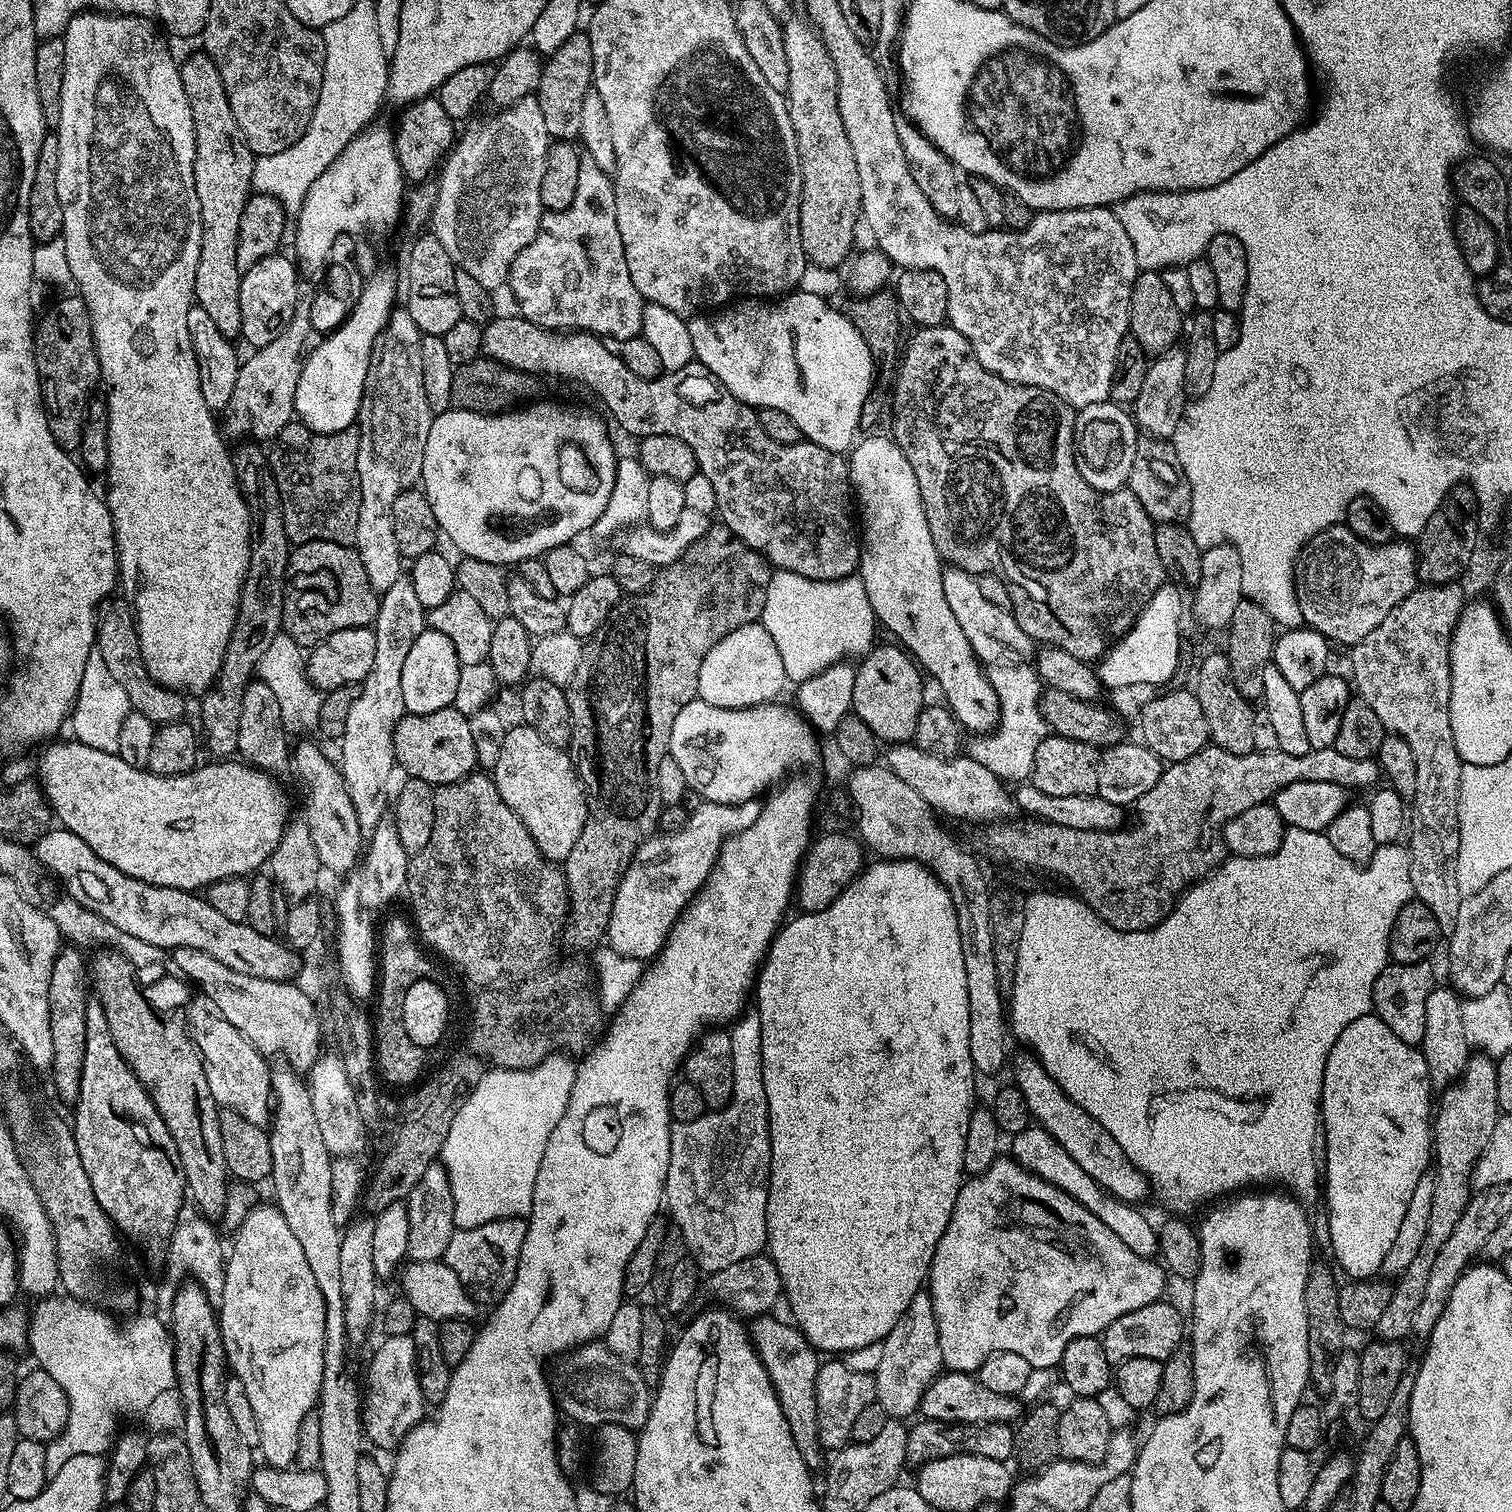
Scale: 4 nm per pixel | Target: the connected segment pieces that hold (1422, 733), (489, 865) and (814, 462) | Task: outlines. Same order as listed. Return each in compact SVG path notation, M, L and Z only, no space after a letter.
M1453 582L1451 584L1430 584L1416 587L1402 602L1398 602L1398 606L1394 606L1394 610L1390 610L1390 614L1386 614L1386 618L1382 618L1382 622L1378 622L1378 626L1374 626L1374 630L1370 630L1370 634L1366 634L1366 638L1362 638L1362 642L1353 644L1350 648L1350 652L1352 652L1352 676L1350 675L1350 680L1354 685L1355 695L1364 700L1366 706L1370 706L1370 710L1374 710L1374 714L1378 714L1378 722L1382 722L1384 729L1391 735L1406 738L1406 743L1409 744L1410 751L1414 754L1414 766L1418 766L1418 790L1410 801L1410 831L1406 836L1406 847L1412 857L1410 882L1415 899L1421 900L1426 906L1430 906L1434 918L1438 921L1441 937L1444 938L1451 936L1454 922L1458 922L1458 910L1462 899L1458 890L1456 867L1458 866L1458 846L1460 845L1460 783L1462 782L1464 764L1454 746L1454 730L1450 730L1450 646L1456 624L1464 613L1466 603L1462 585L1463 583Z
M477 770L471 776L462 778L458 782L441 784L434 794L434 834L430 834L430 842L421 852L415 853L408 862L408 883L406 896L412 899L412 916L415 931L425 945L429 944L436 952L441 952L452 964L457 964L464 971L464 980L472 991L472 1006L470 1012L475 1019L474 1042L476 1049L491 1056L494 1068L532 1068L540 1064L554 1050L565 1053L580 1052L584 1054L596 1043L598 1037L605 1031L606 1016L598 1003L597 993L594 991L594 976L589 965L584 965L580 958L564 960L556 964L556 940L561 939L564 925L570 916L568 902L568 887L564 877L563 867L559 863L547 860L538 850L534 838L530 838L530 830L518 818L514 810L498 794L498 786L491 775Z
M513 314L513 316L493 315L492 319L482 327L482 353L487 359L494 362L502 362L502 366L510 366L519 372L531 372L537 378L557 376L560 380L574 380L578 384L585 384L586 387L596 392L601 402L604 403L605 410L616 419L617 426L622 431L636 436L635 438L653 436L654 434L670 434L670 438L682 438L682 442L686 442L686 446L690 446L690 450L694 454L697 469L702 474L706 474L706 478L710 478L710 482L714 482L714 498L716 499L716 512L718 517L720 516L719 523L723 527L728 528L732 535L736 539L741 540L747 548L754 549L759 556L764 557L772 565L773 569L793 571L794 574L801 575L802 578L814 580L842 580L853 575L859 569L862 532L858 527L857 513L854 511L854 493L852 491L852 483L848 481L848 462L841 453L831 452L822 446L807 442L799 444L779 444L774 442L774 438L770 438L770 434L766 434L766 430L762 430L762 422L757 409L750 404L743 404L738 398L734 398L734 394L730 394L730 390L726 390L726 386L718 383L710 374L710 370L706 370L706 366L702 366L699 362L690 363L680 370L664 372L658 378L647 380L646 378L638 378L638 374L633 374L632 371L626 370L626 362L622 362L619 354L613 351L613 349L611 352L607 346L609 347L601 337L594 336L587 330L564 331L554 328L543 328L519 314Z

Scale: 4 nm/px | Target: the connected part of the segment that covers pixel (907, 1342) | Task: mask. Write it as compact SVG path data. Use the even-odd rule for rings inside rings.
M927 1291L914 1294L906 1314L894 1322L894 1330L885 1336L882 1343L882 1362L876 1372L875 1403L886 1410L890 1418L909 1418L920 1411L920 1403L936 1377L944 1368L942 1346L938 1342L938 1322L934 1314L934 1302Z

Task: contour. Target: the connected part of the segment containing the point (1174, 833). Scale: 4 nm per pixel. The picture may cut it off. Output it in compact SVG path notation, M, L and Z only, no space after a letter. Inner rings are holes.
M1209 746L1198 750L1198 754L1190 758L1169 763L1161 771L1158 782L1154 782L1154 790L1142 794L1142 798L1136 800L1134 808L1140 813L1136 816L1133 828L1125 826L1115 832L1087 832L1043 822L992 822L985 827L988 829L984 832L984 848L996 860L1061 876L1073 888L1069 889L1079 894L1084 903L1111 928L1117 928L1119 932L1144 932L1162 923L1187 889L1224 863L1224 827L1230 818L1250 810L1250 806L1269 803L1276 792L1282 790L1282 786L1290 786L1290 782L1334 782L1349 790L1371 789L1377 783L1375 780L1379 781L1381 776L1382 769L1375 759L1350 758L1346 754L1338 754L1334 746L1314 748L1301 756L1286 754L1279 748L1269 752L1230 754L1230 750Z

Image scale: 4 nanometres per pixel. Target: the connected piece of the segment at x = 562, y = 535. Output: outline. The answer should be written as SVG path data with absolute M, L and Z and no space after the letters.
M544 400L541 404L532 402L523 410L509 410L499 414L487 412L471 412L451 407L447 412L433 415L430 434L426 434L426 450L422 454L422 470L420 480L422 490L430 502L430 510L434 510L434 518L438 522L441 533L460 551L461 557L482 558L482 562L501 566L519 566L523 560L534 560L543 557L554 546L573 543L583 532L587 533L598 522L602 510L606 510L606 502L610 502L610 494L614 490L616 478L616 461L618 451L608 437L608 428L596 416L588 412L575 412L572 408L563 408L560 404L551 404Z

